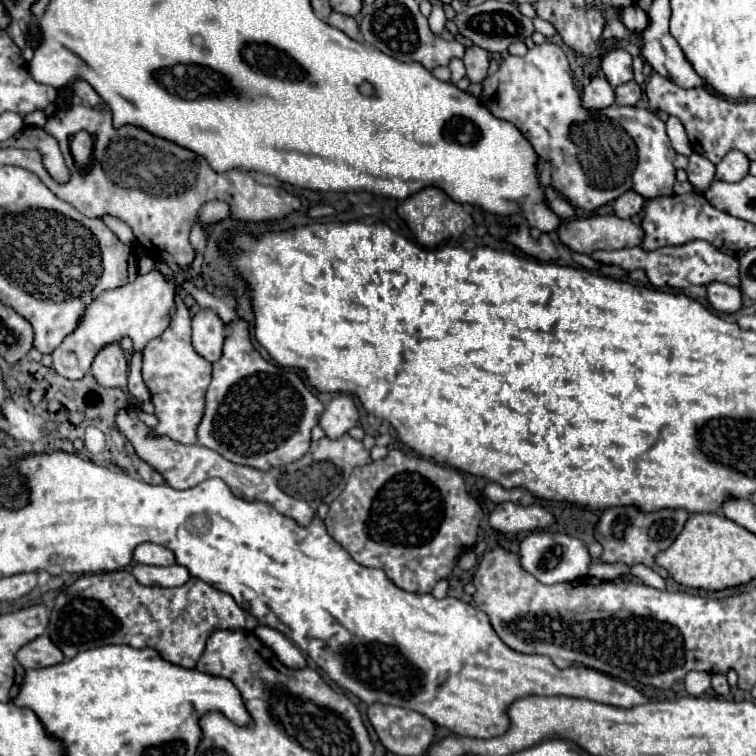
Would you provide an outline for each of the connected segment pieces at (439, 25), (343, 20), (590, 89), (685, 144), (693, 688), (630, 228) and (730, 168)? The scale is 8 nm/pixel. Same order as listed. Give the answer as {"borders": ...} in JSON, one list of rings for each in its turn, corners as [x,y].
{"borders":[[[[435,6],[433,12],[431,12],[431,16],[429,16],[429,26],[431,26],[431,30],[433,30],[435,34],[441,34],[441,32],[445,30],[445,20],[447,20],[447,16],[445,16],[443,8],[441,8],[441,6]]],[[[331,12],[331,16],[327,18],[327,24],[339,28],[341,32],[345,32],[349,38],[359,38],[359,26],[355,22],[355,18],[347,16],[347,14],[341,14],[341,12]]],[[[593,76],[591,82],[583,88],[583,106],[589,110],[601,110],[615,102],[613,86],[603,76]]],[[[669,116],[669,120],[665,124],[667,124],[667,136],[669,136],[671,146],[675,148],[675,152],[683,154],[683,156],[689,156],[691,154],[691,146],[689,146],[689,140],[687,140],[683,124],[677,118],[673,118],[673,116]]],[[[689,672],[685,678],[685,690],[691,696],[701,696],[711,688],[711,674],[707,672]]],[[[615,214],[589,216],[565,222],[557,230],[559,240],[571,250],[591,254],[595,250],[619,250],[641,246],[645,232],[631,220],[621,220]]],[[[731,150],[719,164],[717,164],[717,172],[715,178],[723,180],[723,182],[739,182],[741,178],[745,178],[749,172],[749,160],[745,154],[741,154],[739,150]]]]}

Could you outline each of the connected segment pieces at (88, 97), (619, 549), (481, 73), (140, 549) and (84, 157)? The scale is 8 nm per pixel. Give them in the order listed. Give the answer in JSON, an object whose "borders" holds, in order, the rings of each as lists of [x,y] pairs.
{"borders":[[[[75,80],[73,90],[75,90],[75,94],[77,94],[85,104],[89,104],[91,108],[95,108],[95,106],[101,102],[99,94],[97,94],[97,92],[91,88],[91,84],[87,84],[85,80]]],[[[635,506],[607,508],[601,514],[597,528],[595,528],[595,538],[603,546],[601,560],[603,562],[623,562],[627,566],[645,564],[645,566],[653,568],[657,574],[661,574],[663,578],[667,578],[669,576],[667,570],[655,564],[655,556],[673,544],[673,540],[683,530],[687,518],[689,518],[689,512],[683,508],[677,508],[677,510],[665,508],[665,510],[657,510],[657,512],[641,512]]],[[[479,46],[467,48],[463,62],[467,68],[467,78],[471,82],[483,82],[485,80],[487,70],[489,70],[489,52],[487,50],[483,50]]],[[[139,544],[135,548],[133,560],[139,564],[149,564],[149,566],[171,566],[175,564],[175,554],[173,550],[159,544]]],[[[77,132],[71,142],[71,154],[77,160],[77,164],[85,168],[91,162],[91,152],[93,152],[91,136],[87,132]]]]}

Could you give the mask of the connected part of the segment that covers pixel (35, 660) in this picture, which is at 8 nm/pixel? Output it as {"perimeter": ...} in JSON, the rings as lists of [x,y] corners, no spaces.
{"perimeter":[[[41,634],[17,652],[17,660],[21,662],[23,668],[47,668],[47,666],[61,664],[65,660],[65,656],[49,640],[47,634]]]}

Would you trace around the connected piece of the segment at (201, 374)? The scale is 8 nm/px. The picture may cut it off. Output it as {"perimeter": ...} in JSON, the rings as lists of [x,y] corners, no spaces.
{"perimeter":[[[175,296],[175,314],[173,314],[169,326],[165,328],[165,332],[161,336],[153,338],[143,350],[143,382],[147,384],[147,388],[151,392],[151,402],[155,406],[153,414],[159,420],[159,424],[153,426],[149,430],[149,434],[167,436],[173,442],[179,442],[185,446],[197,444],[197,426],[199,426],[199,422],[203,418],[203,410],[205,410],[205,392],[211,382],[211,364],[205,362],[205,358],[201,358],[191,346],[191,314],[179,296]]]}

